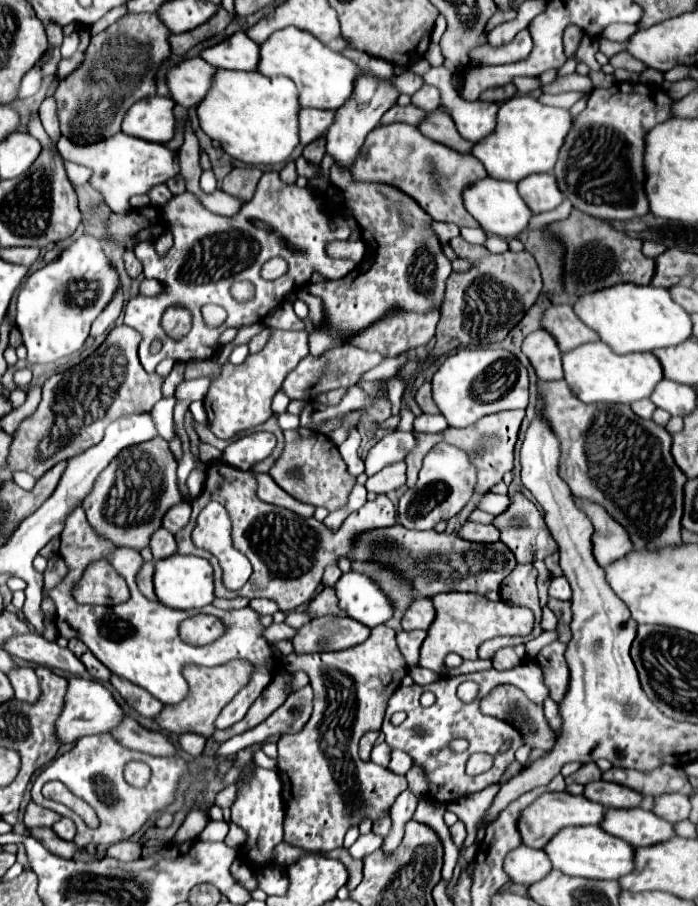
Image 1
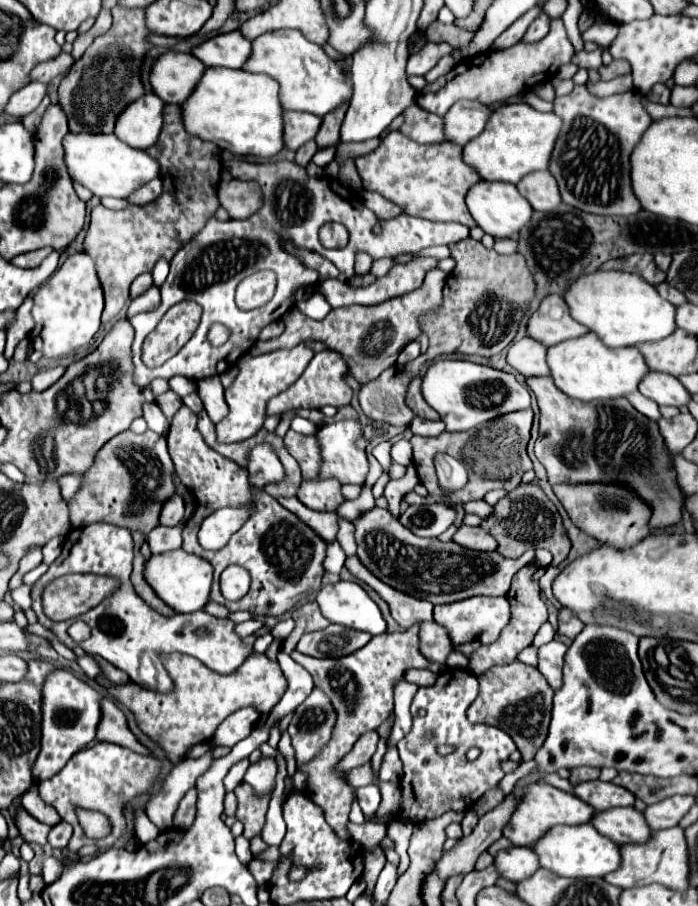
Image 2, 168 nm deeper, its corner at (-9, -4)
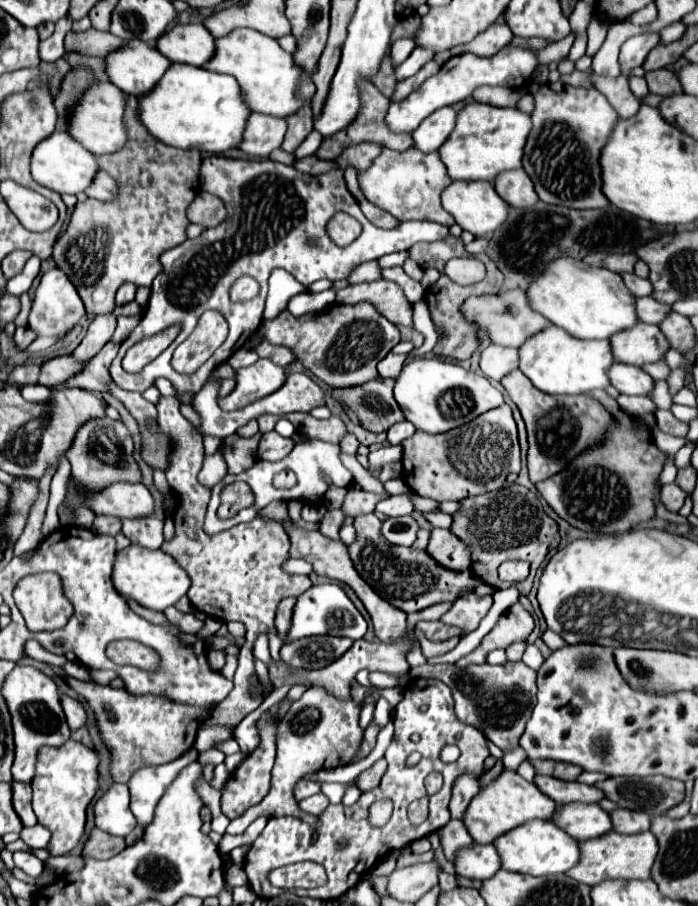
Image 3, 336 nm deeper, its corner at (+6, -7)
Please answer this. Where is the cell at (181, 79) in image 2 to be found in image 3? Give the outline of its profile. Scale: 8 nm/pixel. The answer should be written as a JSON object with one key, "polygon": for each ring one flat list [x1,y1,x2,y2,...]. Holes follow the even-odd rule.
{"polygon":[[129,41,125,49,107,57,111,83,135,97,151,93,169,67,171,61,143,41]]}

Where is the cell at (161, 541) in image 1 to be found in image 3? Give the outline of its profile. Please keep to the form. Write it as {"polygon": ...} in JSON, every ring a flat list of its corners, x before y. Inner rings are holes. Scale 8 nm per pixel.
{"polygon":[[145,517,145,521,123,521,123,535,145,549,159,549,163,545,163,521]]}

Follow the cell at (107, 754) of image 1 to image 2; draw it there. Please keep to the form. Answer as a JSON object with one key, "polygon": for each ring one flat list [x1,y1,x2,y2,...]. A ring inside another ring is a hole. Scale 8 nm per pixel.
{"polygon":[[94,742,92,746,76,752,58,774,54,774,48,780,42,780,38,784,38,790,40,790,42,800,52,804,56,812,60,814,60,818,74,826,74,834,70,838,68,850,76,854,76,850,82,848,84,844,110,848,118,840,118,836,124,832,124,816,122,816,124,804,132,800,136,794,144,792,154,782,158,772,160,772,160,762,152,756,142,756,124,746,110,744,110,742],[76,808,88,808,88,810,104,814,112,826,112,832,102,840,88,838,78,824]]}

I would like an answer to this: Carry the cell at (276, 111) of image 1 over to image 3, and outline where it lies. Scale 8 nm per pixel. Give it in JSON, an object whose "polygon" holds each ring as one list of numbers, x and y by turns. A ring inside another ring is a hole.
{"polygon":[[173,63,173,69,161,79,161,85,149,97,139,97,139,101,141,121,145,121,145,127,159,141,179,149,201,149,207,153,237,149,251,115,235,77,183,63]]}

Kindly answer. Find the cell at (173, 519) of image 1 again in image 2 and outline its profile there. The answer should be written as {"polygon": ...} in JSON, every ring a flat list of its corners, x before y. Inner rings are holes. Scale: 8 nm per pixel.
{"polygon":[[174,494,172,498,168,498,168,502,164,502,164,510,160,512,160,524,164,526,178,526,182,524,184,518,184,500]]}

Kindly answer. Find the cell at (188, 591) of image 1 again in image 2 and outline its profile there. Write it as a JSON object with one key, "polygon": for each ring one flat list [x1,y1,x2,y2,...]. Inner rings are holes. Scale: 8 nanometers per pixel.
{"polygon":[[182,548,168,554,152,554,144,564,144,578,152,586,156,596,176,612,200,610,210,600,208,596,212,586,212,566,204,558,188,554]]}

